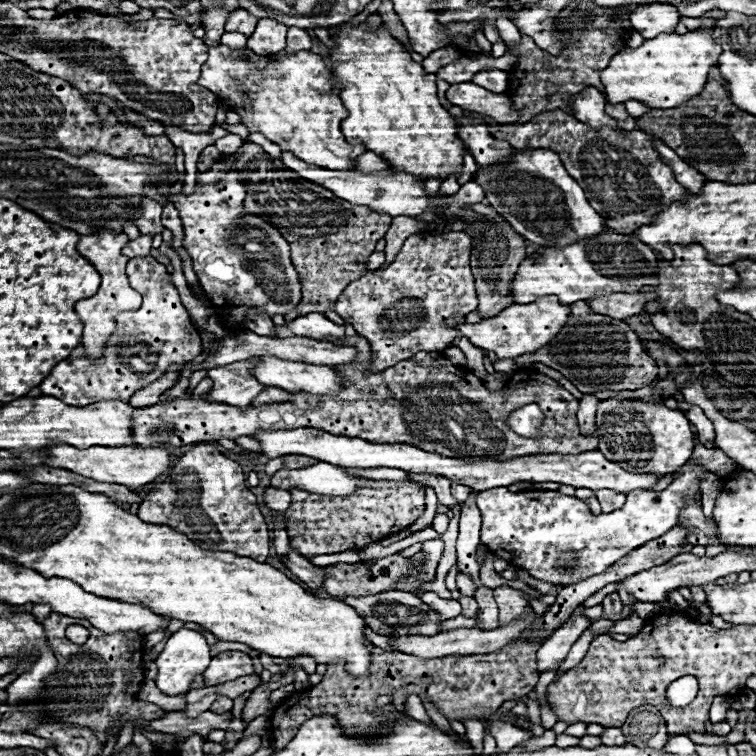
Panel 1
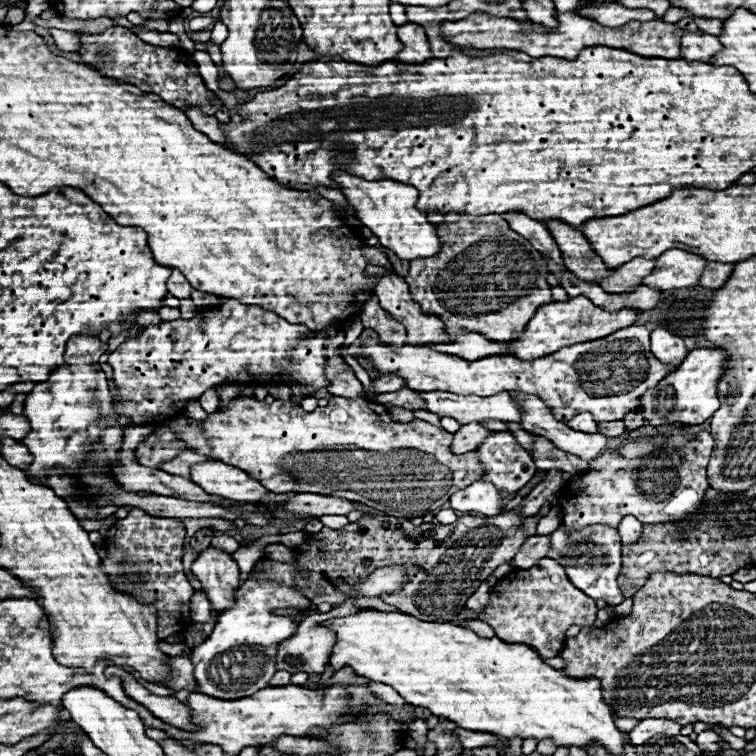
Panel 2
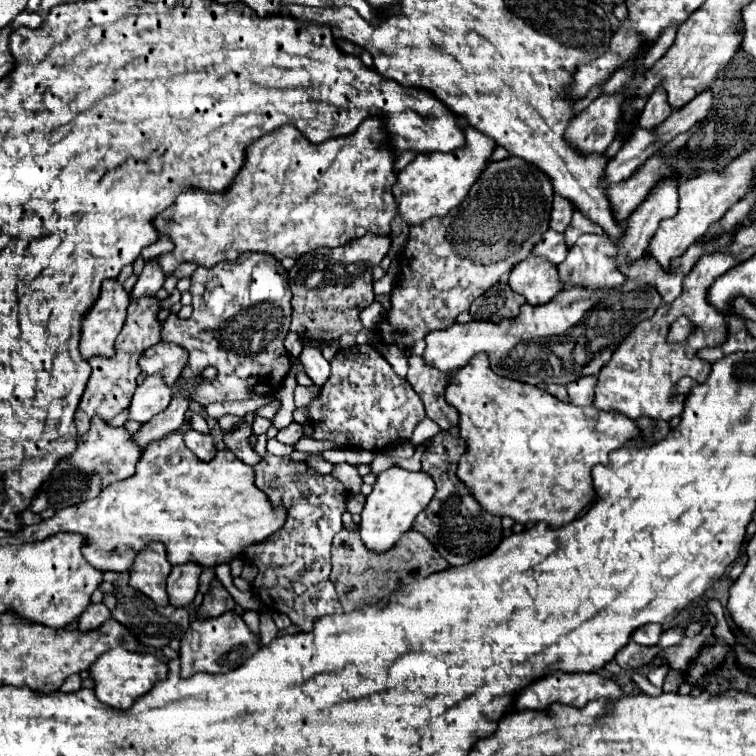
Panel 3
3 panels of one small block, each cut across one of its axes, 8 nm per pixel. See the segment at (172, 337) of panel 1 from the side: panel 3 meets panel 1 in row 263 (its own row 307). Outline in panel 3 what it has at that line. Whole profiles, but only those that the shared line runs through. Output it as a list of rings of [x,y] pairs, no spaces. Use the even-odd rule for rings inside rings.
[[[158,298],[130,302],[126,324],[124,324],[122,332],[116,338],[116,356],[114,358],[98,358],[96,356],[96,358],[88,360],[90,366],[92,366],[92,374],[90,374],[88,386],[84,390],[82,402],[76,410],[78,436],[82,436],[88,430],[90,420],[94,416],[100,416],[102,420],[112,420],[116,414],[120,414],[122,410],[128,408],[128,404],[134,396],[134,390],[138,386],[136,380],[138,380],[138,374],[140,374],[140,368],[138,368],[140,352],[144,352],[146,348],[160,342],[160,322],[156,320],[158,310],[160,310]]]

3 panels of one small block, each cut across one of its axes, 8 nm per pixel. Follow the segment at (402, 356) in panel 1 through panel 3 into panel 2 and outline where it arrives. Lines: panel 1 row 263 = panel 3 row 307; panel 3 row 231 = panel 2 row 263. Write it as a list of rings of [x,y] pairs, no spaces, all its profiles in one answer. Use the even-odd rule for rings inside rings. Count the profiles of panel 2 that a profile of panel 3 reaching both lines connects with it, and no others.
[[[450,213],[445,221],[436,226],[442,248],[436,256],[428,260],[412,260],[406,282],[410,284],[412,298],[422,306],[424,312],[440,316],[446,322],[446,332],[452,336],[462,336],[468,332],[484,334],[496,342],[508,342],[512,334],[522,334],[534,312],[552,302],[552,290],[546,282],[548,266],[542,254],[518,232],[512,232],[500,214],[470,216]]]

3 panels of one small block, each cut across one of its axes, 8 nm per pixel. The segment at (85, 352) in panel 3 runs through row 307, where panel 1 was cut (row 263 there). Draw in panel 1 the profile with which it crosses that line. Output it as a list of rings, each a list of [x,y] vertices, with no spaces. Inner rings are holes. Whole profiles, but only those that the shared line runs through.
[[[96,232],[96,234],[90,234],[90,236],[82,236],[80,238],[80,244],[78,244],[78,250],[84,258],[88,258],[96,270],[100,272],[102,276],[102,284],[98,288],[98,292],[92,296],[92,298],[84,298],[76,304],[76,314],[80,318],[80,322],[84,324],[84,332],[82,332],[82,346],[86,350],[86,358],[96,362],[104,356],[104,350],[106,350],[106,342],[108,338],[116,332],[116,316],[120,312],[130,312],[130,310],[136,310],[140,308],[142,304],[142,296],[130,288],[128,284],[128,278],[126,278],[126,264],[128,264],[128,258],[122,256],[122,248],[128,244],[128,236],[122,232],[122,234],[116,234],[116,232]]]

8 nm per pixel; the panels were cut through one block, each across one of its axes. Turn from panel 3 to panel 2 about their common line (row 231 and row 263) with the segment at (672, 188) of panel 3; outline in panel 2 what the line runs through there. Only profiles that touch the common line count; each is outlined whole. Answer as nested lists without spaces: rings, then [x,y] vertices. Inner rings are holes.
[[[638,258],[638,262],[628,262],[616,268],[608,280],[600,280],[600,286],[612,294],[630,292],[632,288],[642,286],[642,280],[654,270],[654,266],[656,266],[656,260]]]

